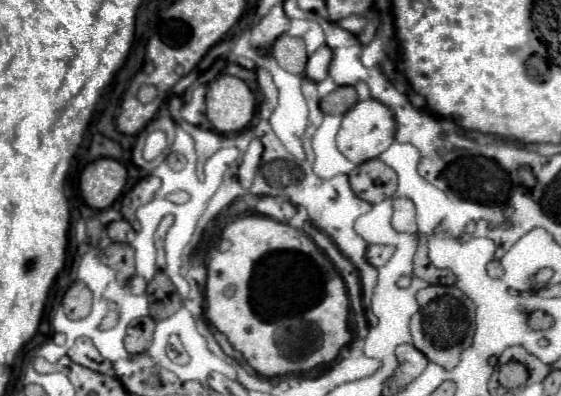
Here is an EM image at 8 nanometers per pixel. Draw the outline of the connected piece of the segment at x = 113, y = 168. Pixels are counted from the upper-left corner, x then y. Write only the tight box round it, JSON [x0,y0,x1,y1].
[80,159,126,209]

